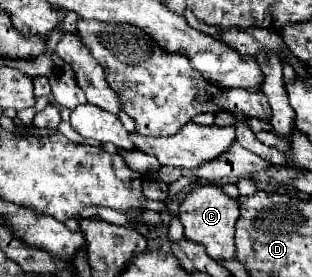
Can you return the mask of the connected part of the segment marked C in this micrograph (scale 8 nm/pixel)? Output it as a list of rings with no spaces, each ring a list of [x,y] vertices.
[[[207,185],[207,187],[197,187],[193,189],[179,205],[179,221],[185,227],[185,237],[197,243],[203,243],[207,253],[213,259],[235,259],[235,223],[239,217],[239,203],[231,197],[227,197],[219,187]]]

